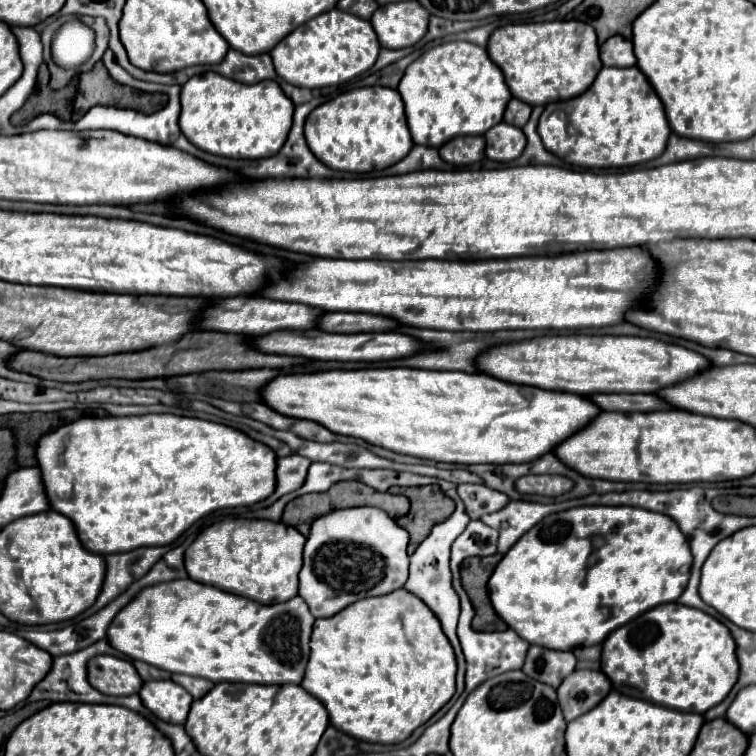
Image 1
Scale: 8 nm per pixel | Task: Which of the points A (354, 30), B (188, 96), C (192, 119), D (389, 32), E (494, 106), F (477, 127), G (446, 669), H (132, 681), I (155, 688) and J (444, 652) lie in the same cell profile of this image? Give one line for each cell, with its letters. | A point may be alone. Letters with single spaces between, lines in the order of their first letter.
A
B C
D
E F
G J
H
I

